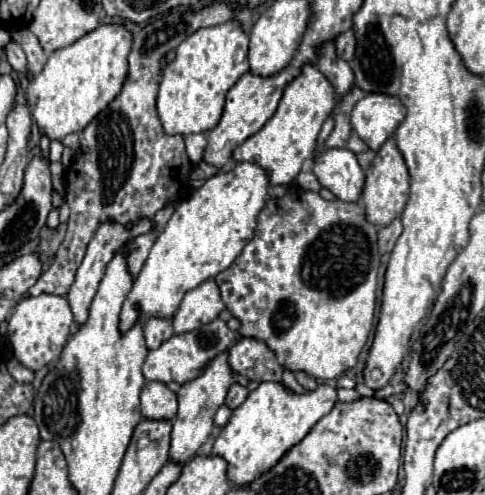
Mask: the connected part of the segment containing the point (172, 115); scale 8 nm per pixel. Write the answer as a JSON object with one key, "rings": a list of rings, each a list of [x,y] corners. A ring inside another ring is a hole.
{"rings":[[[228,20],[210,28],[200,28],[178,48],[176,58],[162,72],[158,92],[158,116],[166,134],[210,132],[222,116],[226,92],[248,72],[248,34],[238,20]]]}

